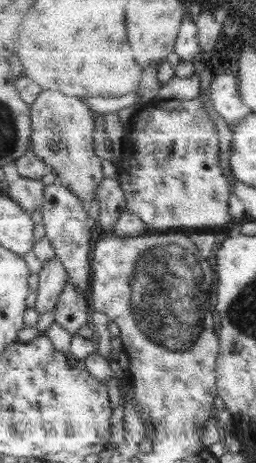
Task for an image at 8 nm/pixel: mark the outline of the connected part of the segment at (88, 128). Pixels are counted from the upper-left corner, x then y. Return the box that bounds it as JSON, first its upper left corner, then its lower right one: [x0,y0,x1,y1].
[30,89,106,203]

